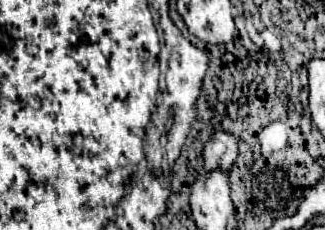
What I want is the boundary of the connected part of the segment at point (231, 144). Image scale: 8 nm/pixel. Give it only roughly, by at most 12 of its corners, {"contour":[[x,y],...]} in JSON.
{"contour":[[216,131],[204,143],[204,169],[228,171],[238,157],[238,141]]}

